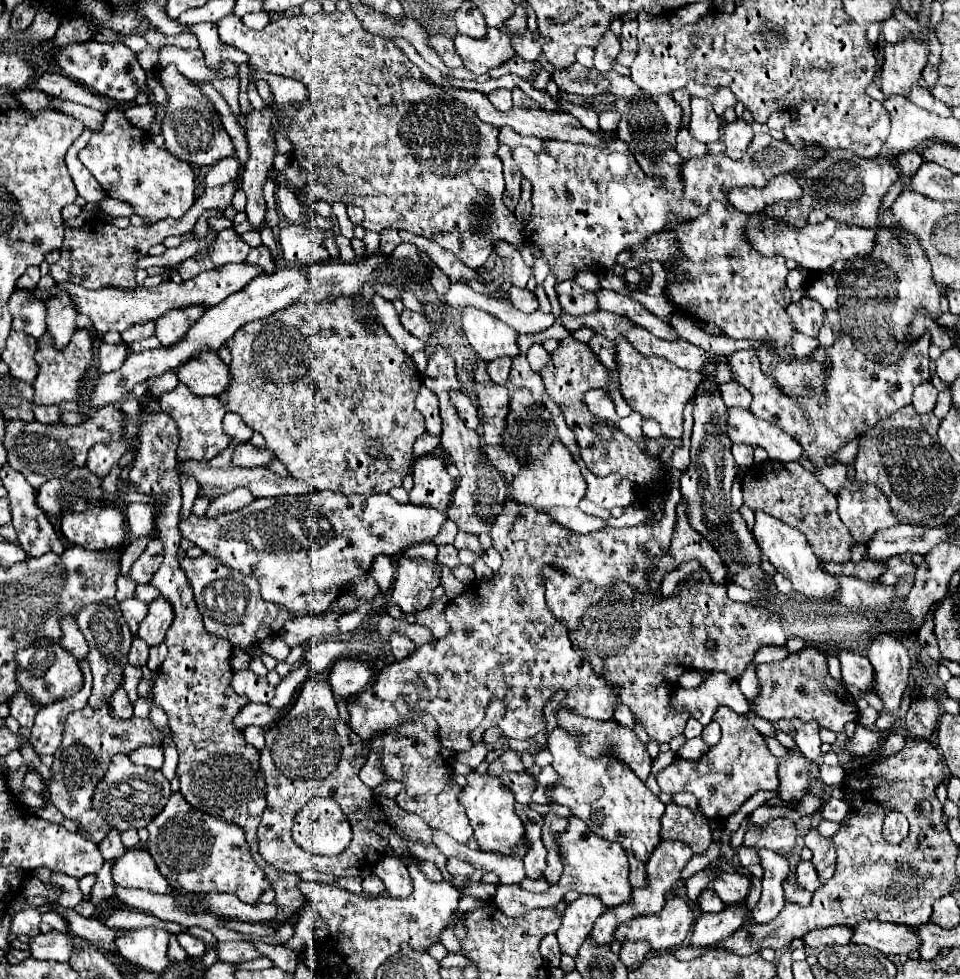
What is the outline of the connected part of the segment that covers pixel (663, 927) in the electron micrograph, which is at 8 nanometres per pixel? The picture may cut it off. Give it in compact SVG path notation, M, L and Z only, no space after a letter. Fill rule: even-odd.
M671 896L659 914L623 922L623 926L615 930L615 942L623 944L625 940L645 940L651 944L653 952L673 952L685 942L691 926L693 910L683 898Z

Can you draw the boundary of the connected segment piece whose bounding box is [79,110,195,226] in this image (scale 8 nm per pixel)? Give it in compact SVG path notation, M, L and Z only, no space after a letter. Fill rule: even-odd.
M111 110L105 126L79 150L79 160L95 176L107 196L133 206L133 212L149 226L163 218L181 218L193 206L193 168L153 144L149 132L131 126L123 112Z

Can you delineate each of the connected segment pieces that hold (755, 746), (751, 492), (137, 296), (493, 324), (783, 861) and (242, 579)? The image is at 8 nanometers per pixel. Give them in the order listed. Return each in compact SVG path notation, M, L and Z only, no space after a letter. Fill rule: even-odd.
M719 706L715 712L715 722L721 726L719 744L711 746L697 762L677 756L671 766L657 774L657 784L667 794L691 792L699 800L699 808L707 818L727 818L739 810L739 806L749 800L759 790L777 790L777 758L769 752L765 738L751 722L731 708Z
M775 460L755 464L755 468L749 468L741 478L741 492L743 492L743 504L753 512L763 510L803 532L817 558L825 562L849 562L851 546L855 540L851 538L849 530L837 516L835 494L831 494L801 464L797 462L785 464Z
M229 264L217 270L207 270L205 274L199 274L197 278L185 280L183 284L175 284L171 280L165 280L163 284L159 284L157 288L135 288L135 290L115 290L115 288L103 288L103 290L87 290L83 286L75 286L71 282L65 284L55 284L49 290L39 290L35 288L35 298L39 300L47 300L53 298L55 294L59 294L61 290L67 290L77 312L85 314L97 336L103 336L109 330L115 332L123 332L131 326L135 326L137 322L149 322L155 320L159 316L163 316L169 310L175 308L187 308L187 306L217 306L219 302L223 302L225 298L229 298L231 294L243 290L243 286L247 286L247 282L251 282L251 278L255 278L257 274L261 274L263 270L259 270L257 266L247 266L243 264Z
M465 306L461 310L461 324L469 344L485 362L501 356L519 356L517 332L493 314L473 306Z
M757 850L763 868L763 890L761 898L753 910L753 922L771 922L785 906L783 882L791 874L791 864L785 854L775 854L773 850Z
M203 554L199 558L185 556L181 560L181 568L193 586L195 602L203 616L205 630L227 638L231 644L237 644L241 648L247 644L257 644L263 638L277 634L283 624L293 618L293 614L283 606L263 600L259 594L259 584L251 576L245 576L237 570L219 564L217 558L209 554Z

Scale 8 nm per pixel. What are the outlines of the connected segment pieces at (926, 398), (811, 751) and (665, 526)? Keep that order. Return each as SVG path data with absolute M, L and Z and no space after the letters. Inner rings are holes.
M923 382L915 388L913 392L913 406L919 414L925 414L929 410L935 408L935 402L937 402L937 388L931 384L931 382Z
M785 718L777 722L785 734L791 734L797 742L797 748L813 762L821 756L821 738L819 738L819 724L817 722L803 722L799 718Z
M678 488L668 489L664 517L655 528L651 526L603 528L599 532L577 534L555 524L543 512L537 512L533 506L519 506L519 502L507 498L503 512L495 518L495 524L491 528L492 546L502 557L500 569L493 574L491 580L473 582L469 588L465 588L463 594L459 594L455 600L451 600L445 606L443 612L451 630L443 640L435 640L433 646L427 644L417 648L415 654L411 654L401 662L387 664L369 688L365 688L363 692L359 692L355 698L349 700L347 710L351 716L349 718L351 730L359 738L371 740L381 730L397 726L403 718L409 716L411 708L415 708L415 710L431 712L435 716L441 730L441 742L445 748L469 750L471 746L475 746L473 730L485 718L487 706L493 702L493 698L497 698L505 704L505 716L499 722L499 730L505 736L517 740L529 740L545 730L545 718L541 710L545 702L551 698L551 694L561 688L567 690L565 704L575 708L577 714L595 720L611 718L617 696L605 684L605 680L593 674L589 662L585 662L575 654L571 640L567 638L567 628L551 614L543 594L543 566L555 566L569 576L591 580L595 586L613 586L615 582L621 580L627 582L629 586L635 586L639 594L647 594L647 590L651 590L649 576L651 570L655 570L653 560L659 558L659 554L667 554L671 545L676 523L676 506L680 499ZM641 546L647 548L647 556L639 550Z

